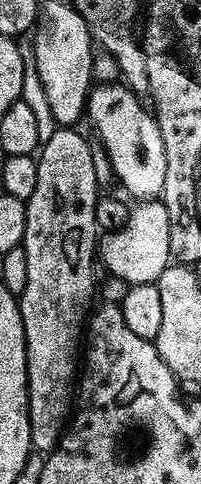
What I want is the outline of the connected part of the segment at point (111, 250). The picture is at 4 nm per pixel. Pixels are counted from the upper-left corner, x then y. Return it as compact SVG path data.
M157 198L134 203L124 226L106 231L100 237L99 259L107 266L109 275L123 278L129 285L156 284L159 274L171 263L169 219L164 203Z

